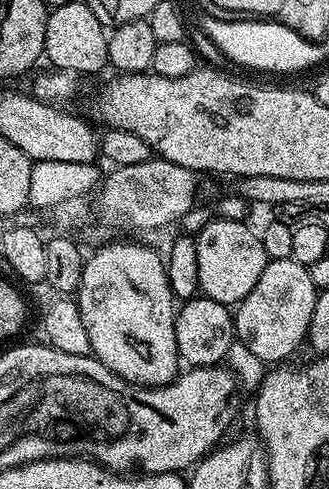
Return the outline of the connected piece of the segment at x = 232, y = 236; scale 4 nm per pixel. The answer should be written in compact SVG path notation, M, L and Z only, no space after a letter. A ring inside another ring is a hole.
M215 217L203 230L196 232L200 294L204 298L236 305L243 301L243 297L247 297L247 293L251 293L251 289L255 289L270 260L263 249L260 234L252 231L247 224L245 221Z

